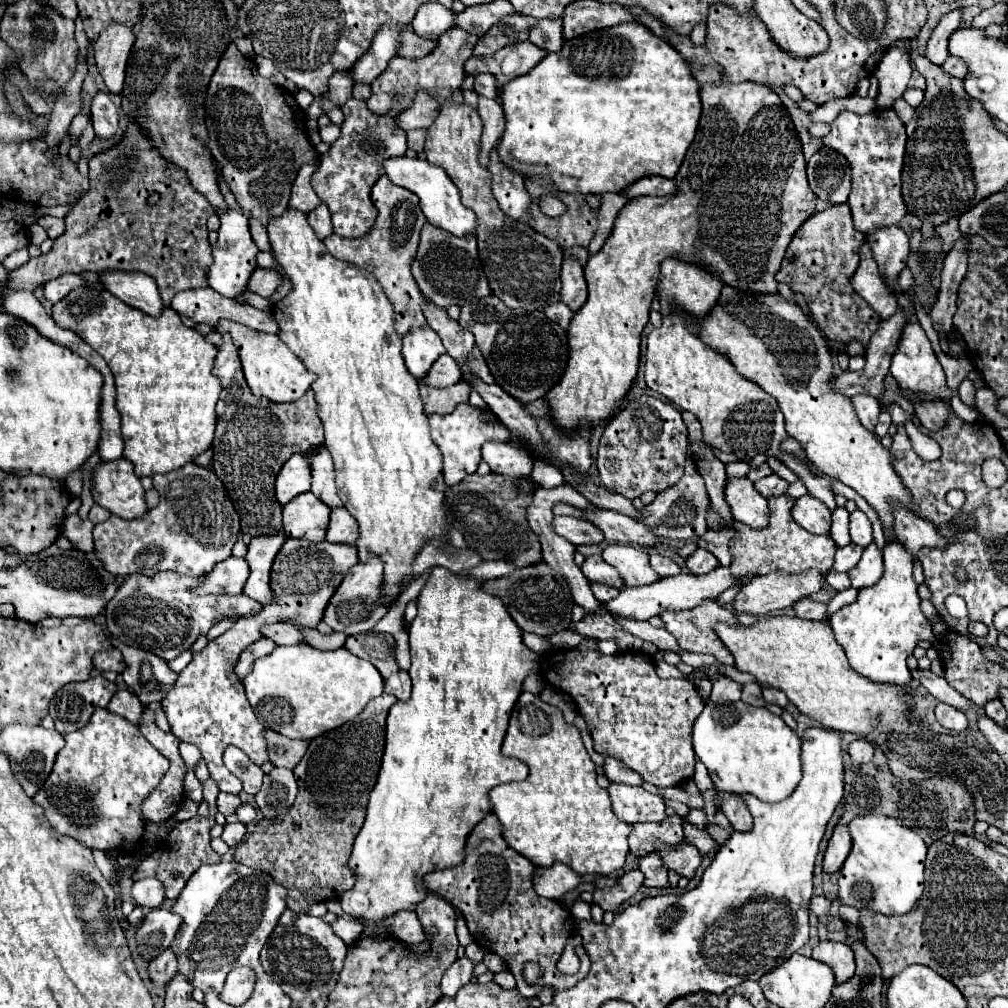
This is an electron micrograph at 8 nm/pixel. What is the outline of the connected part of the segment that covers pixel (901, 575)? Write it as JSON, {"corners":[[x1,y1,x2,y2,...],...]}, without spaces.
{"corners":[[890,540,884,546,884,576,878,584,858,590,858,598,852,604,840,608,830,626,836,640,844,646,850,664,866,678,908,686,912,676,906,666,906,658,914,652,920,640,934,640,930,622,920,610,918,584,912,578,912,554,898,542]]}

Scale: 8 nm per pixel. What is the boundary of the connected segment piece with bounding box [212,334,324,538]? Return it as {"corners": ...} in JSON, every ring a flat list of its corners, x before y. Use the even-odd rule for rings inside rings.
{"corners":[[228,334,218,346,214,374,222,382,222,392,216,404,216,434,212,442,212,470,222,480,238,516,242,534,252,538,272,536,284,532,282,528,282,504,276,500,274,482,284,462,296,452,308,452,324,444,322,422,316,414,314,392,308,390,300,400,288,404,274,404,266,398,258,398,250,392,238,350]]}

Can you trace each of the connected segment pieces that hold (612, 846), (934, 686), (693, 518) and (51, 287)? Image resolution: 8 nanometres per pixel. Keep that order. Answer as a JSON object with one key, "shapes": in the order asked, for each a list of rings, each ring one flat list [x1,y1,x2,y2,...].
{"shapes":[[[522,692,510,716,502,754,520,758,530,768,530,774,524,782,500,784,490,792,492,810,502,822,504,838,516,852,530,858,530,862,536,866,552,866,554,862,564,862,576,874,612,874,624,866,632,826,620,822,614,816,610,796,596,782,596,764,586,752,578,728,568,724,558,708,542,702,530,692]],[[914,670,912,676,914,676,916,680,920,680,920,684,924,684,924,688,926,688,934,698,938,698,940,702,946,702,946,704,950,704,950,706,954,706,954,708,958,708,958,710,962,710,962,712,968,712,968,708,972,706,970,700,962,698,960,692,956,692,954,688,950,688,950,684,946,682,944,676,936,676,936,674,930,672,930,670]],[[688,456,684,476,678,480,678,484,670,486,668,490,656,494,654,502,646,504,640,512,642,518,638,518,640,524,648,526,658,538,668,538,668,540,692,540,702,536,706,532,706,508,708,508,708,496,706,496,706,486,702,476,696,470,696,464,692,456]],[[66,274,66,276,60,276,58,280,52,280,50,284,44,284,44,298,50,302,50,304,56,304,60,302,70,290,78,288,78,286,84,286,86,282,78,276,78,274]]]}

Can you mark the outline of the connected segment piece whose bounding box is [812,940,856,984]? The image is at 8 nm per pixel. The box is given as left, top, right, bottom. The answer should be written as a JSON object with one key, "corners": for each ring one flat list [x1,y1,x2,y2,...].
{"corners":[[830,940,820,942,820,944,814,948,812,958,828,964,828,966,834,970,836,984,848,982,848,980,854,976,854,972,856,972,854,952,848,948,848,944,830,942]]}

